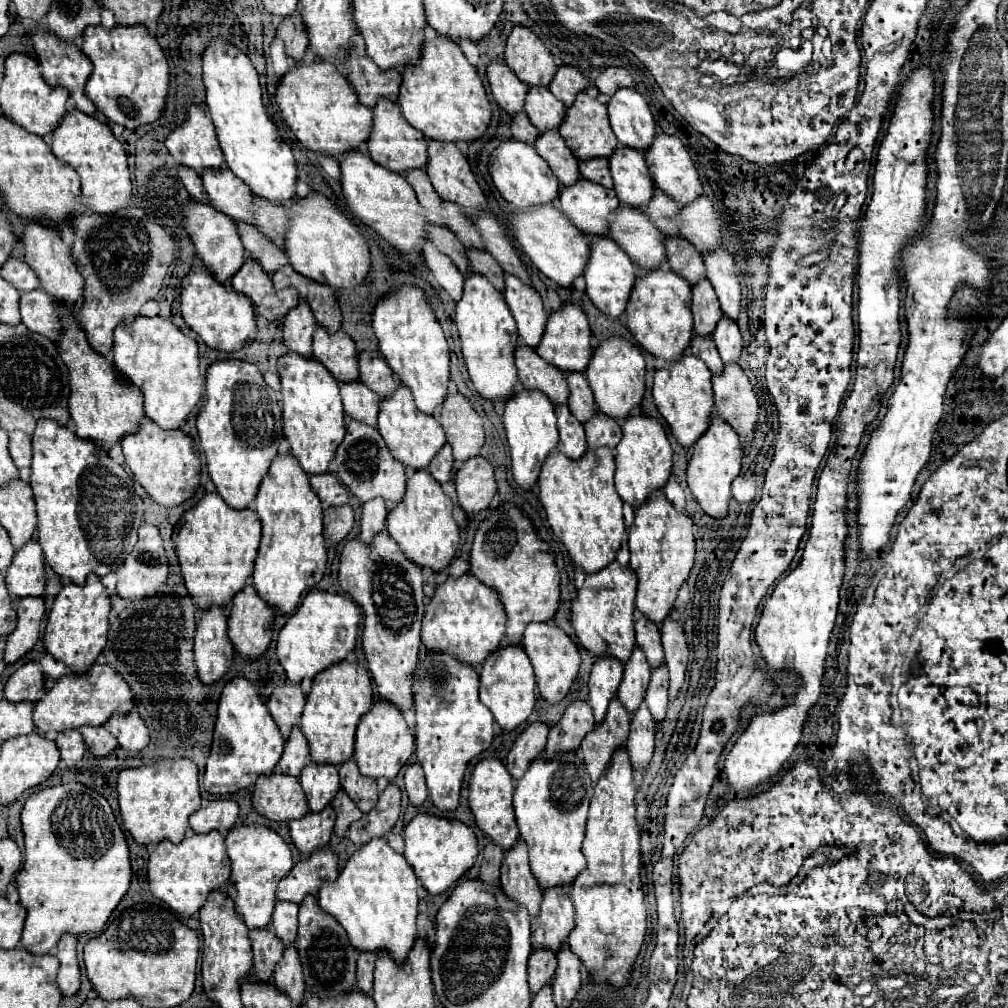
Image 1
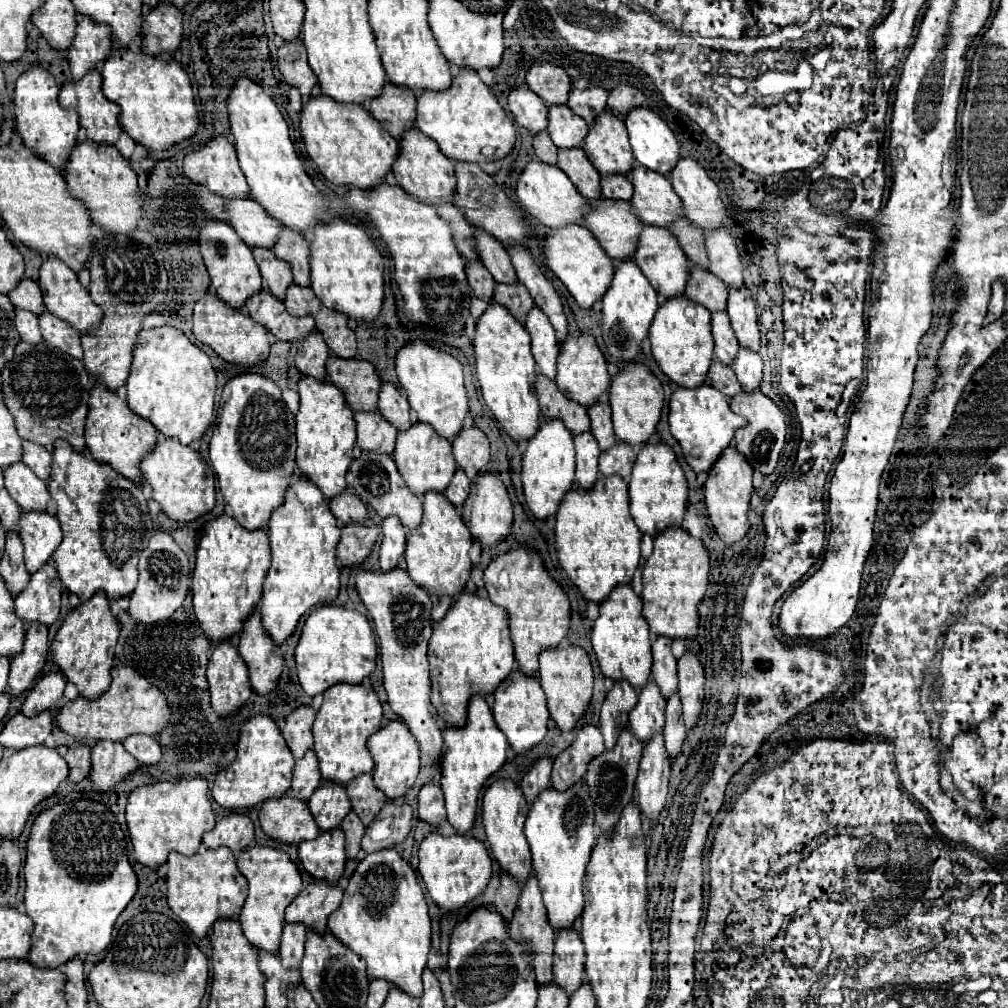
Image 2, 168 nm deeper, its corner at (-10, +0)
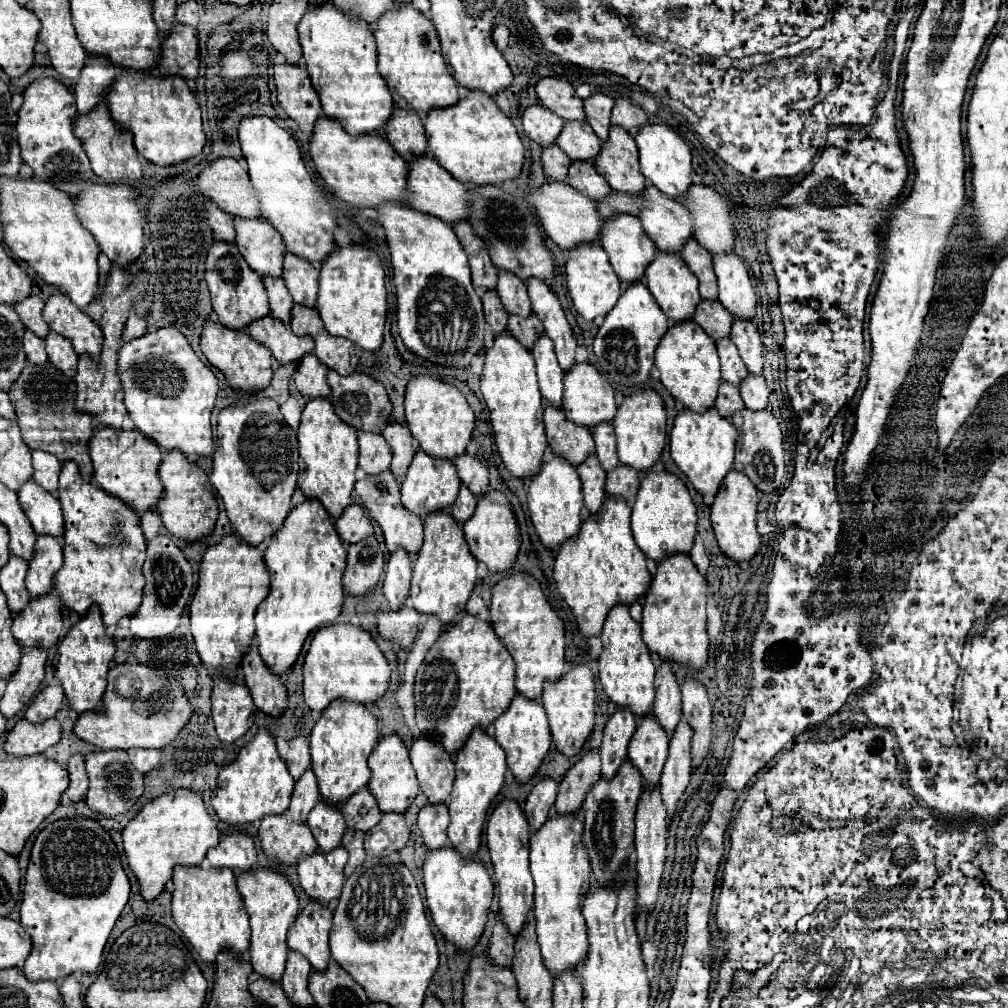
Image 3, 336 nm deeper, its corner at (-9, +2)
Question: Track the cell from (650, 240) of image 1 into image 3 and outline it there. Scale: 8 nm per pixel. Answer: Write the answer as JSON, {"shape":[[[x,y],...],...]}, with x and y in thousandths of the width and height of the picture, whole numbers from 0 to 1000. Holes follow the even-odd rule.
{"shape":[[[652,248],[650,256],[642,262],[640,266],[640,280],[644,290],[648,292],[648,296],[652,298],[652,302],[656,304],[656,308],[668,317],[682,317],[688,313],[689,304],[693,302],[695,294],[691,288],[691,278],[689,272],[682,266],[682,262],[676,258],[674,252],[670,250],[662,250],[662,248]]]}

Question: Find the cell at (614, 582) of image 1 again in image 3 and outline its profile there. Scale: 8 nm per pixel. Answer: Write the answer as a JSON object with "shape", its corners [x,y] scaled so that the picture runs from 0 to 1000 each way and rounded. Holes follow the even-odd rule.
{"shape":[[[612,599],[606,603],[596,625],[596,635],[598,645],[592,657],[594,657],[594,675],[598,679],[600,688],[612,700],[622,700],[632,710],[638,710],[638,706],[646,706],[650,694],[650,683],[648,683],[650,659],[646,647],[642,645],[636,633],[636,619],[626,613],[624,603],[620,599]]]}

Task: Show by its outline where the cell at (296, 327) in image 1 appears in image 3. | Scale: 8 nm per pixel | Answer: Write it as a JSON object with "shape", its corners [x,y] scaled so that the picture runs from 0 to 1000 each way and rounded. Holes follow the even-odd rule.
{"shape":[[[311,349],[303,351],[297,357],[295,371],[291,377],[295,387],[307,395],[322,395],[328,391],[328,385],[324,381],[324,363],[316,359]]]}

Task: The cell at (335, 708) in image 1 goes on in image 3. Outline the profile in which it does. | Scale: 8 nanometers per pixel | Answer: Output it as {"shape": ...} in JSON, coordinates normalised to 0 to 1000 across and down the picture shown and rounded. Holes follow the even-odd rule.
{"shape":[[[330,694],[313,716],[309,728],[309,762],[314,770],[318,790],[328,798],[340,798],[348,788],[360,782],[366,776],[368,764],[364,752],[376,734],[374,712],[356,696],[348,694]]]}

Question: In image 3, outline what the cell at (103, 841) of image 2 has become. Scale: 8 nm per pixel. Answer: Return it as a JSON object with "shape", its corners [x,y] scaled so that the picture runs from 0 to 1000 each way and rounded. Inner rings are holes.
{"shape":[[[72,810],[57,813],[41,823],[31,841],[21,895],[21,919],[33,933],[33,942],[23,958],[25,968],[37,974],[61,972],[72,964],[94,964],[100,956],[104,935],[128,893],[128,885],[130,875],[122,863],[116,837],[110,833],[108,823],[104,823],[96,813]]]}

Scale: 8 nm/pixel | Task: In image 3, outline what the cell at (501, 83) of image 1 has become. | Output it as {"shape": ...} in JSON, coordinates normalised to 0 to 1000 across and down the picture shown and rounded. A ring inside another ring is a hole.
{"shape":[[[535,101],[523,105],[517,119],[521,133],[527,139],[531,139],[537,147],[547,145],[559,127],[559,119]]]}

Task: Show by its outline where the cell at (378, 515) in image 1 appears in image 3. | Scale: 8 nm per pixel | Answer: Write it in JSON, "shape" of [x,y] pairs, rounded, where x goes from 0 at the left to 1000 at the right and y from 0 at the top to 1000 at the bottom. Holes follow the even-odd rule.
{"shape":[[[394,544],[386,550],[384,567],[380,573],[380,589],[386,597],[386,603],[398,603],[408,579],[408,552]]]}

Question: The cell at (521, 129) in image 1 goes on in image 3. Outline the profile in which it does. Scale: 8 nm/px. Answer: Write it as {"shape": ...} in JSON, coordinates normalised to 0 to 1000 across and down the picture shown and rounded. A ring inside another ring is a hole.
{"shape":[[[547,143],[547,147],[539,147],[537,153],[537,161],[539,161],[539,169],[547,179],[561,179],[563,175],[563,167],[566,163],[566,157],[553,145]]]}

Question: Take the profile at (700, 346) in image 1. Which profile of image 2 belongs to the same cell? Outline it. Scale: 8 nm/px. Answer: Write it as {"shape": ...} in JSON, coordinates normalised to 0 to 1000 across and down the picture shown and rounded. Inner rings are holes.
{"shape":[[[708,357],[706,365],[702,369],[702,381],[710,383],[720,395],[726,395],[726,393],[730,393],[730,391],[736,389],[728,367],[722,365],[722,363],[718,363],[718,361],[714,361],[712,357]]]}

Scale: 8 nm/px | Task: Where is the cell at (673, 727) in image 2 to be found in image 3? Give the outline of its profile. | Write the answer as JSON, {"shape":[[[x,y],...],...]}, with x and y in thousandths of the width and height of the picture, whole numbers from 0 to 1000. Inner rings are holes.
{"shape":[[[676,712],[664,732],[664,748],[662,748],[662,756],[658,760],[658,768],[656,768],[656,788],[658,788],[658,796],[664,804],[664,813],[672,802],[672,796],[674,796],[678,784],[684,778],[686,730],[688,730],[688,722],[682,718],[680,712]]]}

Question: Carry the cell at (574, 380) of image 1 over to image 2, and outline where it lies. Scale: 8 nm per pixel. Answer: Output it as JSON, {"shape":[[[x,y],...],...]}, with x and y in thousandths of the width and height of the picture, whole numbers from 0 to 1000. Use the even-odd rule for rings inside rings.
{"shape":[[[593,399],[585,403],[583,407],[585,419],[587,419],[587,431],[593,437],[595,446],[603,446],[611,440],[609,425],[607,425],[607,415],[605,415],[605,401],[603,399]]]}

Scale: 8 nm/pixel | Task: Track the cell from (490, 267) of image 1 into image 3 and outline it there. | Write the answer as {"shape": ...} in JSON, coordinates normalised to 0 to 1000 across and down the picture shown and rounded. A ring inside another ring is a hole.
{"shape":[[[527,310],[523,315],[505,313],[503,327],[507,327],[517,341],[523,341],[523,345],[527,345],[527,341],[531,341],[531,333],[535,333],[535,327],[539,327],[539,323],[531,310]]]}

